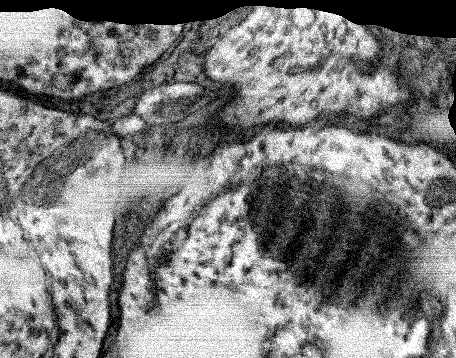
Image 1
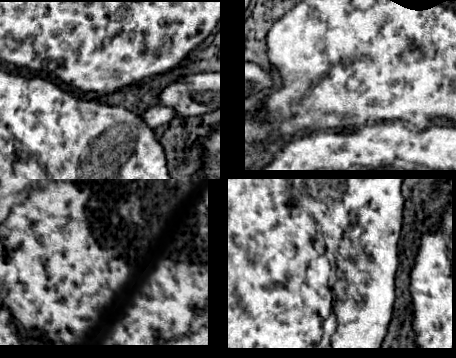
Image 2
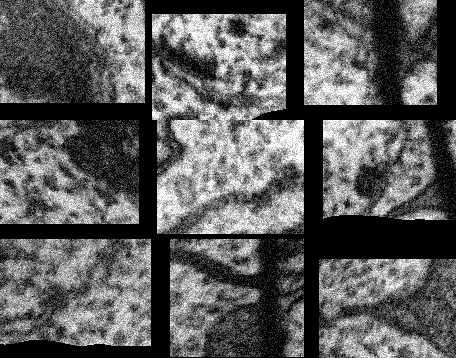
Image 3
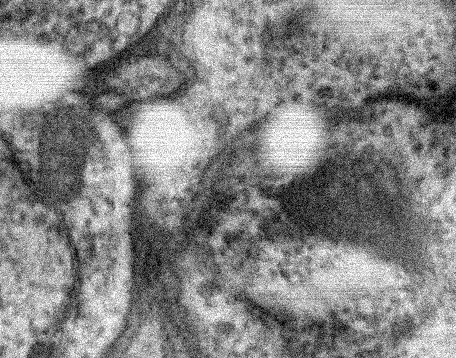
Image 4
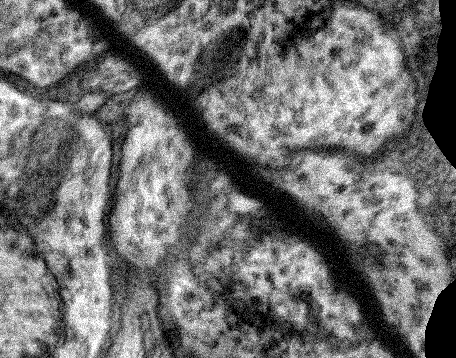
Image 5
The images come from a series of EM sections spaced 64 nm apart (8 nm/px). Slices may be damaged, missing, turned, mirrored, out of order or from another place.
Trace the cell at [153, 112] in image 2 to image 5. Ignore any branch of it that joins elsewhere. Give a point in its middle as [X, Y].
[90, 103]

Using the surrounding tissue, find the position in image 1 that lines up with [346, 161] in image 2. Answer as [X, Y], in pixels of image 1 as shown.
[251, 176]

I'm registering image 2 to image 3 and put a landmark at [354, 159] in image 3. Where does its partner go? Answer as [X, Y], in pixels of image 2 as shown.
[290, 338]

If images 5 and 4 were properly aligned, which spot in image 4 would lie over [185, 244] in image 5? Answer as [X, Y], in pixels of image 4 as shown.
[205, 230]

